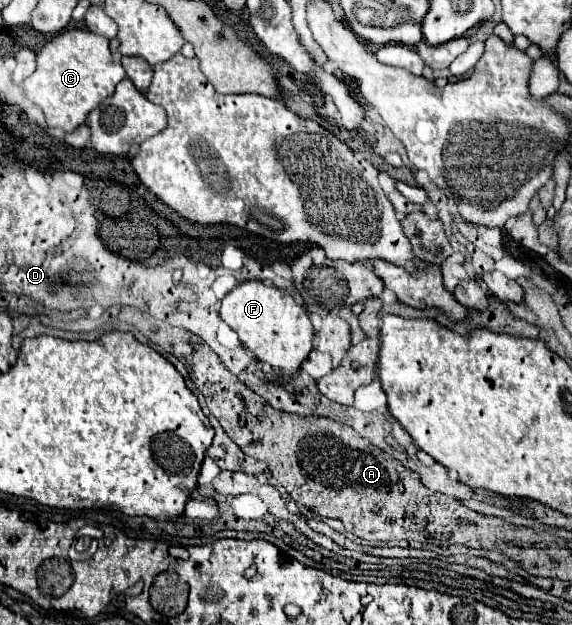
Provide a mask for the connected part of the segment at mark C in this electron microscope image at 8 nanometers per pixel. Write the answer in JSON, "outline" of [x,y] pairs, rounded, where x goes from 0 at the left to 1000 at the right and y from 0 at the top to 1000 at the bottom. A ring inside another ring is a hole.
{"outline":[[[115,48],[66,83],[66,109],[42,128],[38,141],[42,150],[73,173],[87,205],[129,211],[136,202],[150,198],[154,182],[175,163],[199,150],[203,134],[217,122],[213,102],[196,93],[189,61],[147,48]]]}

